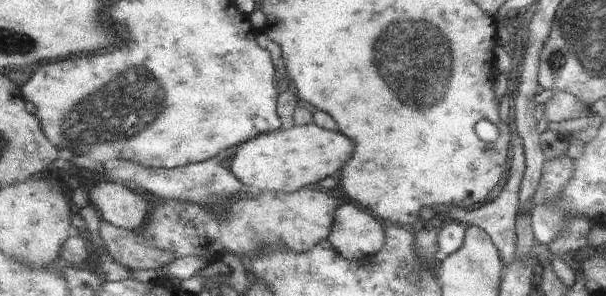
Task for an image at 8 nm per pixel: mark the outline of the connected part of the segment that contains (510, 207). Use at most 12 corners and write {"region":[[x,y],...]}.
{"region":[[515,135],[511,171],[487,203],[451,204],[448,221],[482,227],[506,266],[516,260],[516,217],[526,172],[523,141]]}

